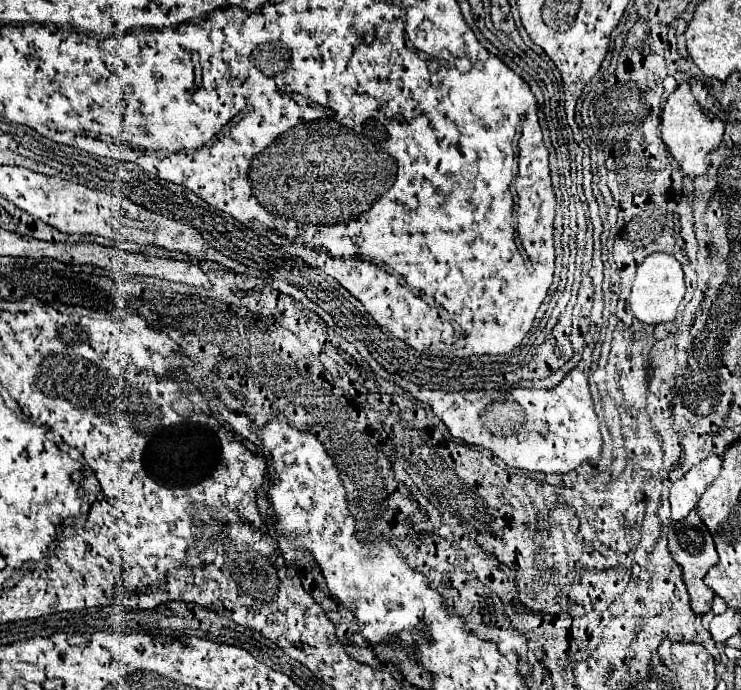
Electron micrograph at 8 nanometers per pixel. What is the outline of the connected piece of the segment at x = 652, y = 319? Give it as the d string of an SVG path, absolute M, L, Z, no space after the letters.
M655 252L643 260L643 264L637 268L631 294L629 294L629 306L635 314L635 318L643 324L661 324L671 322L677 314L677 306L685 296L685 282L683 282L683 270L681 264L665 252Z

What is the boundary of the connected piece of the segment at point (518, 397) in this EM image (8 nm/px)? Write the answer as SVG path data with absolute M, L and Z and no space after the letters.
M585 348L583 358L579 364L551 390L535 390L535 388L515 388L515 390L495 390L485 382L483 372L463 372L461 378L461 390L429 390L429 386L421 386L421 382L405 382L401 374L389 374L389 382L401 386L407 392L413 392L413 396L421 402L427 402L433 408L433 414L447 424L449 434L455 438L463 438L465 444L481 446L497 454L507 466L523 468L523 470L539 470L545 474L555 472L567 472L575 470L583 462L595 462L601 454L601 432L599 432L599 420L593 410L593 400L587 384L591 366L591 350Z

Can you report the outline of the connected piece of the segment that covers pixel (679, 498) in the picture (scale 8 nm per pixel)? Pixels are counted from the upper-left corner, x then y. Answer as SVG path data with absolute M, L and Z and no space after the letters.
M711 454L671 486L669 490L671 520L685 518L697 506L697 500L701 498L705 488L717 478L719 470L721 470L721 456Z

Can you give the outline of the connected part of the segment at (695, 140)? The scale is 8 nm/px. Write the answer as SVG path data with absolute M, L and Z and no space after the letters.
M683 82L665 100L663 110L661 110L661 126L659 126L659 130L661 130L661 140L665 142L669 154L677 160L679 168L683 170L683 174L695 178L695 176L701 176L701 174L707 172L705 156L709 152L713 152L721 144L725 124L715 114L709 114L709 112L701 110L699 104L695 102L693 94L691 94L689 84Z

